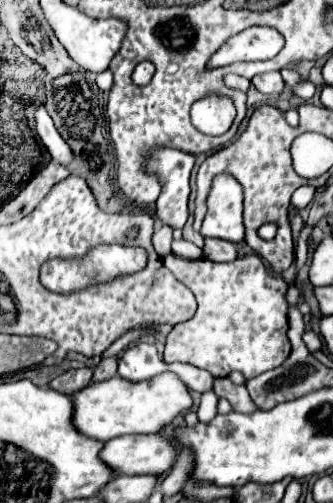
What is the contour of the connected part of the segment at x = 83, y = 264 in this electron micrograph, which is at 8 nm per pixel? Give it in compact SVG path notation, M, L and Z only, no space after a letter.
M99 246L81 260L49 260L41 268L41 282L53 292L75 292L89 284L99 284L121 274L139 272L145 266L143 248L133 246Z

